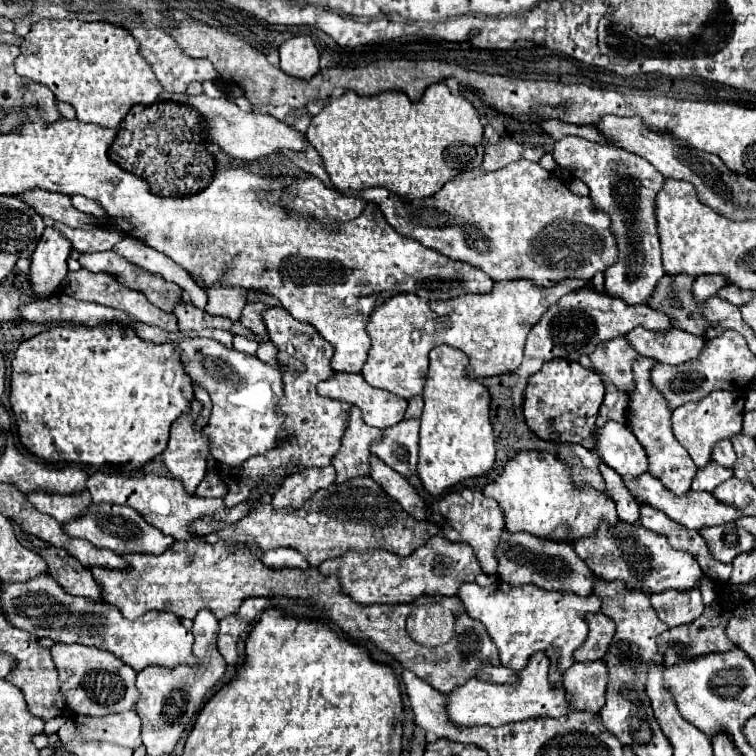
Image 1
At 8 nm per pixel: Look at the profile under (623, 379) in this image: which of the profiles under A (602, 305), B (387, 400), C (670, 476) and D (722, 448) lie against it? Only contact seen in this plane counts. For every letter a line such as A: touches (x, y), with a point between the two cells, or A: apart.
A: touches (604, 342)
B: apart
C: touches (632, 374)
D: apart

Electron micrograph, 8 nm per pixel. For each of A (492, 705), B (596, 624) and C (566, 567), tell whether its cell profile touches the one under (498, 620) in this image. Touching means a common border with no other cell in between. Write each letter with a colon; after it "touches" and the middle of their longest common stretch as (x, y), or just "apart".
A: touches (529, 657)
B: touches (587, 633)
C: touches (545, 589)

